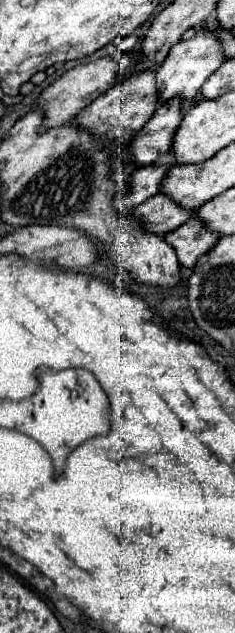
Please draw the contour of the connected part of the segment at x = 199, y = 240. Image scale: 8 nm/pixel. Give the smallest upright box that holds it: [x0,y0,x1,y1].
[165,216,219,268]

